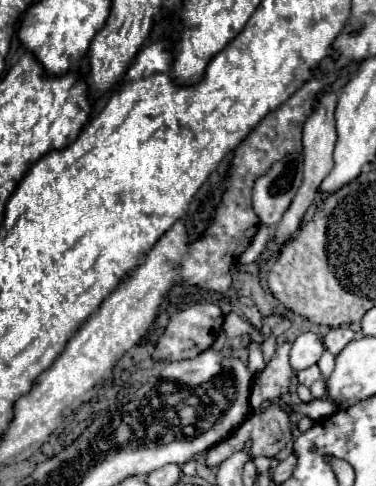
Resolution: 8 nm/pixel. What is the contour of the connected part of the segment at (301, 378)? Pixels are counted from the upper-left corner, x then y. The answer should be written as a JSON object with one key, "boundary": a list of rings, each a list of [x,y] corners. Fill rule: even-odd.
{"boundary":[[[310,366],[310,368],[306,368],[306,370],[300,370],[296,376],[298,376],[298,382],[300,382],[300,384],[306,384],[306,386],[310,386],[310,384],[316,382],[318,378],[322,378],[318,366]]]}

